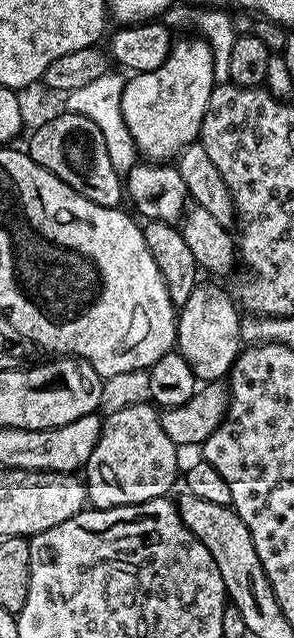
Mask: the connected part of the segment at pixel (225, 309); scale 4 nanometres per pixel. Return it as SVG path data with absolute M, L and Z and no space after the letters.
M198 282L195 293L187 297L187 305L177 312L176 350L191 365L191 373L199 381L221 381L228 376L233 362L243 350L240 339L240 321L242 312L235 302L221 287L213 283Z

